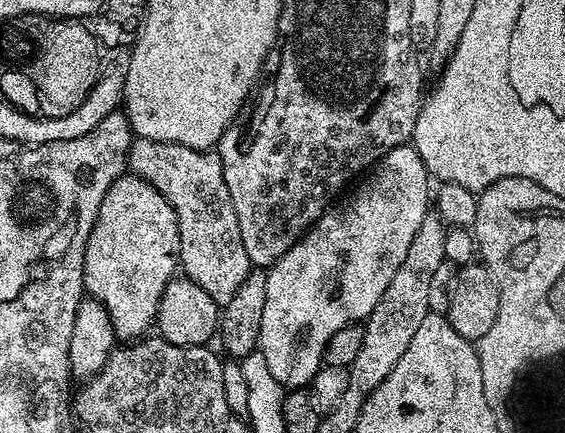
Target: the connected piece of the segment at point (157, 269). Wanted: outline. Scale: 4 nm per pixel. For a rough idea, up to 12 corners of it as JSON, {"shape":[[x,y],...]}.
{"shape":[[111,184],[85,245],[85,294],[121,340],[154,329],[181,257],[175,208]]}

